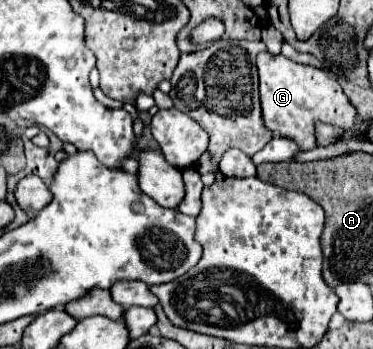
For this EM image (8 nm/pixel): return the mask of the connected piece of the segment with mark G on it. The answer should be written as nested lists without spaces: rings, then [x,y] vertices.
[[[261,52],[257,56],[257,70],[261,92],[261,116],[265,128],[271,132],[279,132],[283,138],[293,138],[299,150],[307,152],[317,148],[317,134],[315,134],[317,122],[337,126],[345,132],[351,132],[355,128],[357,110],[343,94],[339,82],[329,78],[323,68],[297,64],[285,58],[283,54],[273,56],[269,52]]]

